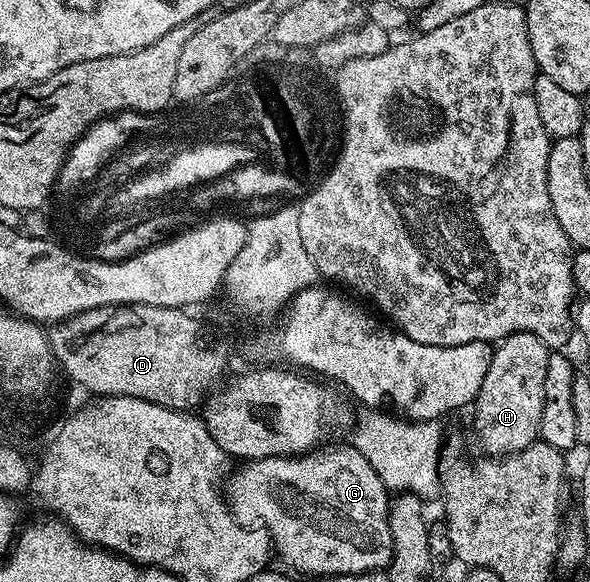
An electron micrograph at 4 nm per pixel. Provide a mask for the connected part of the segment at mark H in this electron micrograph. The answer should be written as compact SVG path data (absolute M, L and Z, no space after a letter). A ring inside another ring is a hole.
M512 333L494 347L492 365L488 365L488 377L484 377L484 385L480 385L480 393L474 398L474 431L478 434L478 443L485 454L490 457L511 455L538 439L540 429L540 413L544 409L544 377L548 377L548 361L552 354L540 337L532 333Z

